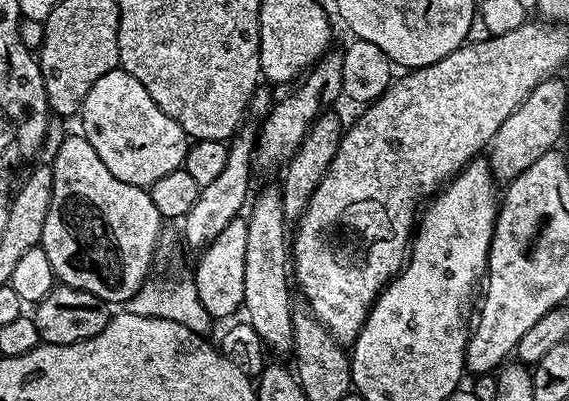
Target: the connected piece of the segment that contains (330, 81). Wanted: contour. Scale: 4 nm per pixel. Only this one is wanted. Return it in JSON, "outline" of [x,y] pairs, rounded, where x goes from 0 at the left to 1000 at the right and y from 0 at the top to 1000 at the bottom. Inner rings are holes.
{"outline":[[[599,125],[573,130],[566,147],[534,182],[533,197],[513,222],[517,229],[510,239],[497,242],[489,259],[485,252],[475,267],[471,284],[457,302],[459,322],[453,317],[448,329],[452,359],[445,367],[445,404],[453,431],[499,421],[518,374],[525,374],[545,314],[568,282],[580,277],[592,247],[601,247],[605,142],[605,127]]]}

